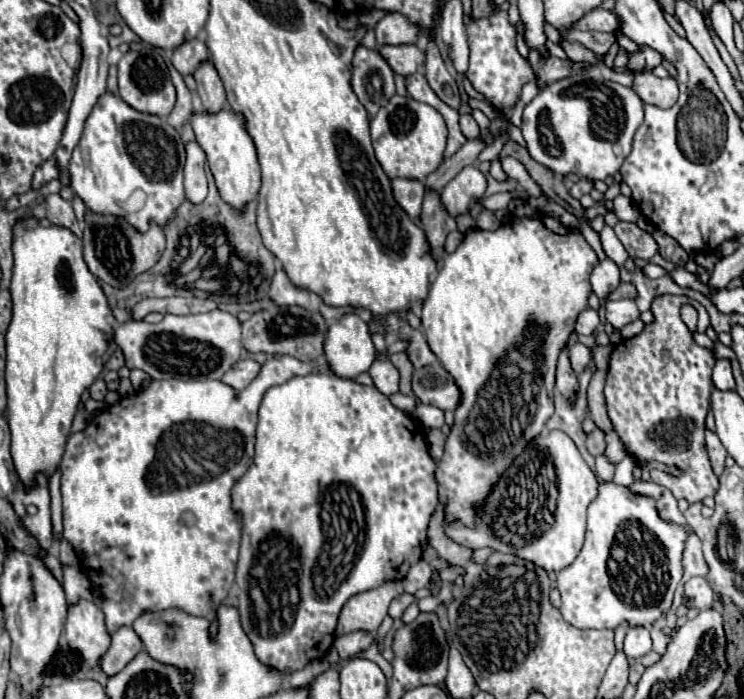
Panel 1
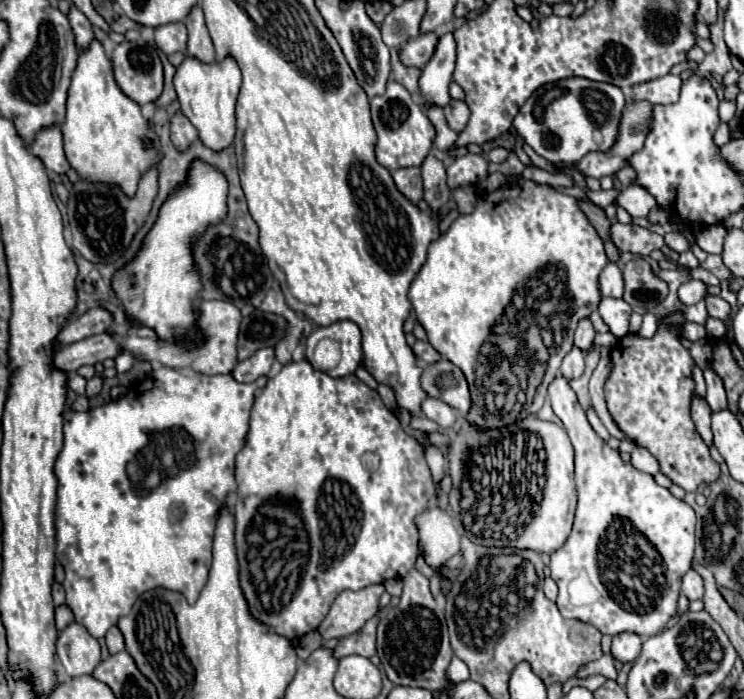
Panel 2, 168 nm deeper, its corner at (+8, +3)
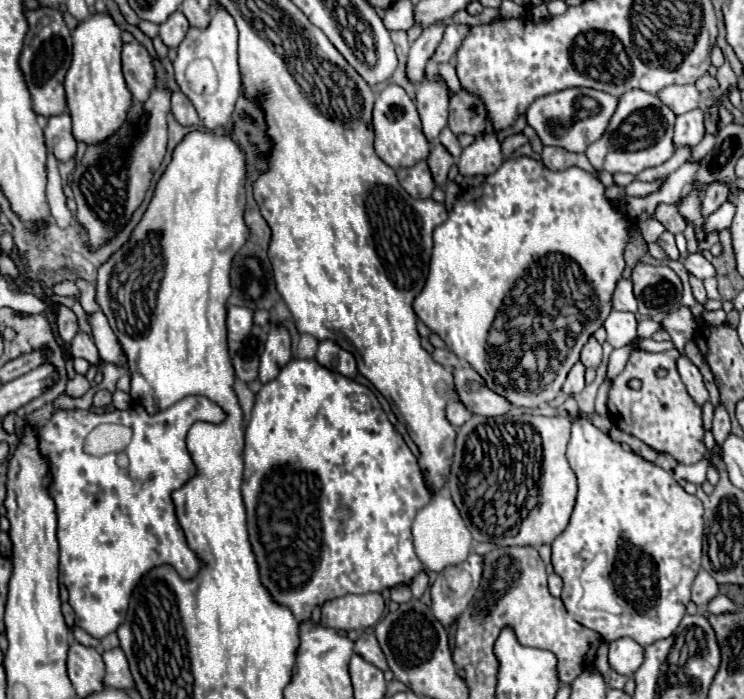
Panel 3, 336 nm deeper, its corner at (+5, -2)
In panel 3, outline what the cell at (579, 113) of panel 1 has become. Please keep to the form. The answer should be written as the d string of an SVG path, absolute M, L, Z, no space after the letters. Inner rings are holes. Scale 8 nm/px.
M566 88L534 100L526 112L526 120L536 130L544 146L560 146L568 152L584 154L588 144L600 140L600 136L606 132L608 120L612 118L612 112L616 112L616 104L618 98L600 90Z

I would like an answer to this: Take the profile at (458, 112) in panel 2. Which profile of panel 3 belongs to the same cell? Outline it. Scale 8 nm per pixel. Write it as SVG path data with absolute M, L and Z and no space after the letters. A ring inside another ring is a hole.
M460 90L460 94L450 94L448 128L454 134L482 134L486 130L486 108L480 98L466 90Z

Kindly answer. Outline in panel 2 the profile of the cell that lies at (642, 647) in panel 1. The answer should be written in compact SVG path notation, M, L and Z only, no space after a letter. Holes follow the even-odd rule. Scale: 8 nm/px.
M619 633L613 637L611 655L621 663L631 663L639 657L641 651L641 639L633 633Z

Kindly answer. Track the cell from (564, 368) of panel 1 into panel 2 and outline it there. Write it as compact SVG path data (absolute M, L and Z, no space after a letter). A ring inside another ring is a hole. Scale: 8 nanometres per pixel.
M555 377L549 385L549 399L575 447L575 483L579 493L573 531L565 545L551 553L551 579L559 585L557 607L563 617L589 623L607 635L623 631L637 633L639 637L659 635L677 613L681 579L693 563L695 511L683 499L673 497L669 489L661 487L653 475L625 463L619 449L611 449L593 431L569 381Z

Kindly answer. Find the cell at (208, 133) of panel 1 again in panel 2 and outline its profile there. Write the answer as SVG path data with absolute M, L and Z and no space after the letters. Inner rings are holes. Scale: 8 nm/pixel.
M227 55L223 61L203 63L195 57L185 57L175 71L173 83L181 111L197 127L199 139L215 151L231 145L235 139L235 101L241 87L241 71L235 59Z

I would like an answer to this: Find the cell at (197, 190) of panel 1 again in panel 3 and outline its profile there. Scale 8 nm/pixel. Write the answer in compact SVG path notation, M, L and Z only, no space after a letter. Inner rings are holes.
M182 92L172 94L172 114L182 126L190 126L190 128L200 126L200 118L198 118L192 102Z

